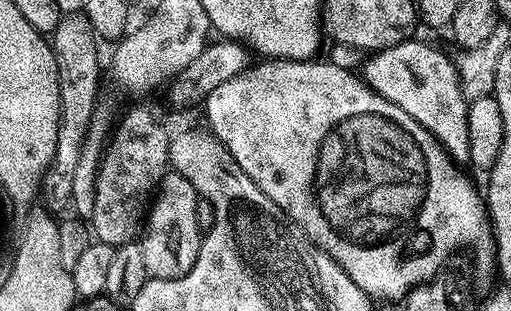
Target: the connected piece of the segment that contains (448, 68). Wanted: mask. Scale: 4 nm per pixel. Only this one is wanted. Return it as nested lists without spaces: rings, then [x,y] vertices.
[[[405,41],[388,47],[384,51],[375,52],[372,59],[364,67],[362,79],[377,95],[386,101],[398,105],[410,117],[422,126],[436,139],[436,142],[448,153],[453,160],[461,161],[468,158],[468,104],[464,88],[460,83],[460,72],[454,59],[444,51],[439,51],[436,47],[431,47],[428,43],[412,43]]]

